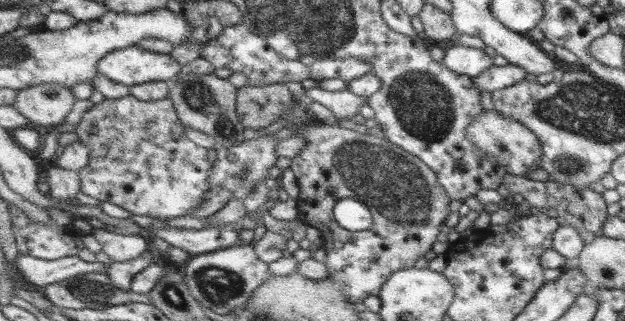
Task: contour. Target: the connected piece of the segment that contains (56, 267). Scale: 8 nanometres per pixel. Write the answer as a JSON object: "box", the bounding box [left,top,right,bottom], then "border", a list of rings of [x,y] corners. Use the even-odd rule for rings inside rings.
{"box":[17,254,112,289],"border":[[[21,254],[17,259],[17,265],[22,276],[30,285],[36,285],[38,289],[53,283],[64,282],[82,274],[107,271],[112,264],[112,261],[107,264],[98,260],[96,262],[86,261],[80,256],[46,260]]]}

